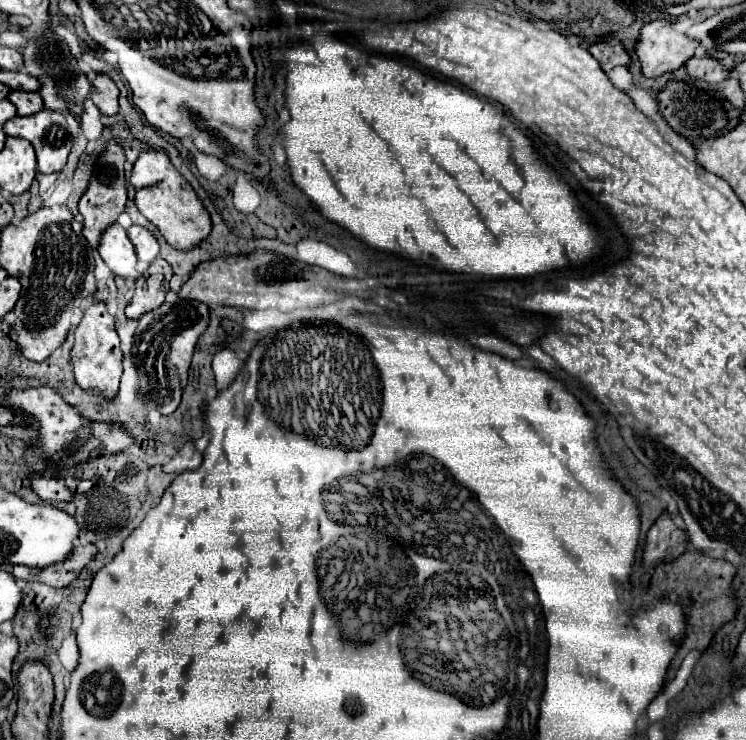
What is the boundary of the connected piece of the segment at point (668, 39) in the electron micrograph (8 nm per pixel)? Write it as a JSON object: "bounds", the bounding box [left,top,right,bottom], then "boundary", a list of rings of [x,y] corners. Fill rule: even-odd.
{"bounds":[636,20,700,78],"boundary":[[[656,20],[642,28],[636,54],[642,62],[642,72],[648,78],[674,72],[694,56],[700,44],[672,28],[668,20]]]}

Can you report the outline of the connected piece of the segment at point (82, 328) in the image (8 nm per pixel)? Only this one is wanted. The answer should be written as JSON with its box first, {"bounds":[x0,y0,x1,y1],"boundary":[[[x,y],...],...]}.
{"bounds":[72,302,122,400],"boundary":[[[94,302],[86,312],[82,322],[76,326],[76,344],[72,348],[72,364],[76,384],[86,392],[98,392],[106,400],[118,394],[118,382],[122,376],[122,350],[120,340],[114,330],[114,318],[106,312],[106,304]]]}

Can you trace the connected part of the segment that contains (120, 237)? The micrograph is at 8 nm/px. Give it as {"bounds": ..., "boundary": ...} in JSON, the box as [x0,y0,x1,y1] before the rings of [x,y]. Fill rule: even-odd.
{"bounds":[98,222,140,278],"boundary":[[[118,222],[110,224],[102,232],[102,238],[98,244],[98,254],[116,276],[122,276],[122,278],[140,276],[136,272],[136,262],[138,262],[136,250],[132,248],[132,242],[128,240],[126,230]]]}

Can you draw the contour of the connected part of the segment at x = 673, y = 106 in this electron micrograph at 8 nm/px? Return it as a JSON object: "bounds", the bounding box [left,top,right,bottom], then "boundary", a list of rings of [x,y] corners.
{"bounds":[656,80,728,144],"boundary":[[[672,80],[662,90],[656,92],[658,100],[658,112],[666,120],[666,124],[680,136],[692,140],[694,144],[700,144],[704,140],[716,138],[718,132],[728,128],[728,114],[722,106],[722,98],[706,88],[696,86],[688,80]]]}

